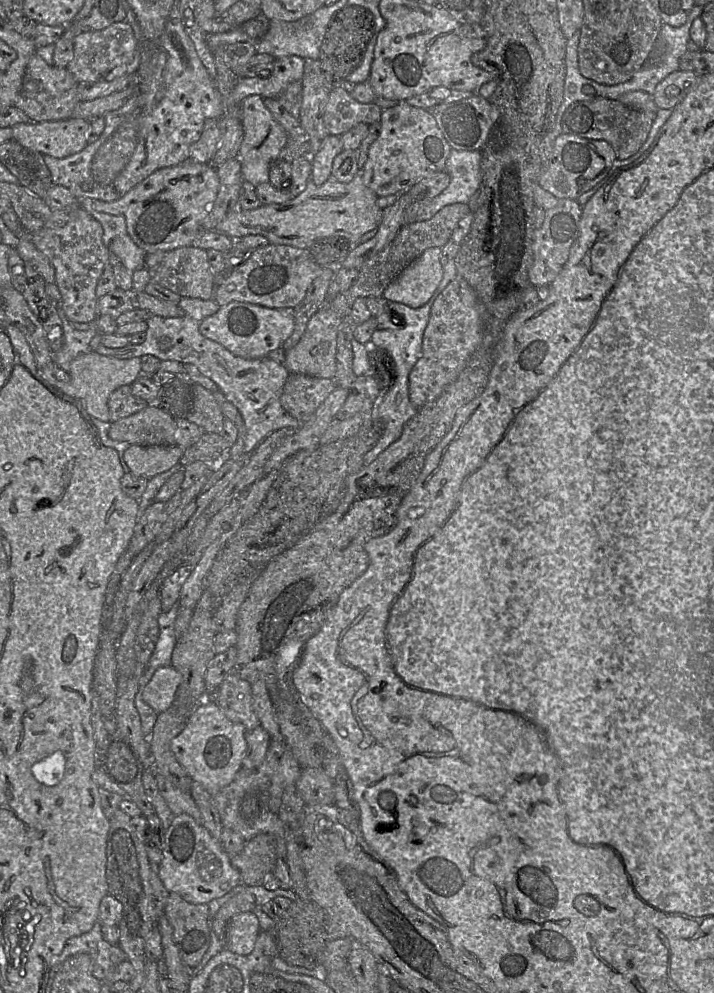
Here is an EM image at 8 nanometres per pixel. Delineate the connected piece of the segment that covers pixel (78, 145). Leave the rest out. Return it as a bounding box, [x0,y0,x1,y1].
[12,119,90,158]

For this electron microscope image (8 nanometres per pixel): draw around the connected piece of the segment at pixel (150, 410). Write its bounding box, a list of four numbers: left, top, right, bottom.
[108,404,176,446]

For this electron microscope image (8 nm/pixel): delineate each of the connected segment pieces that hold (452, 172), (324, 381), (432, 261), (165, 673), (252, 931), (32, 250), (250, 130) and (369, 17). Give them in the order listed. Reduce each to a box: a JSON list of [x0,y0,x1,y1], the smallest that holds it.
[[416,149,481,222],[280,373,335,424],[382,248,443,309],[142,665,181,714],[224,912,259,955],[16,237,55,283],[237,95,288,187],[318,2,373,86]]

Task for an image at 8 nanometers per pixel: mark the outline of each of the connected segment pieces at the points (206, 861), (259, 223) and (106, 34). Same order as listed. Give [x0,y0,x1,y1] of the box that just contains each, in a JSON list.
[[159,814,241,904],[216,171,383,251],[66,21,139,84]]

